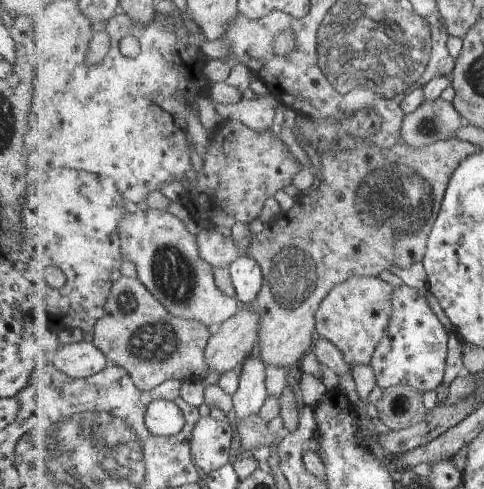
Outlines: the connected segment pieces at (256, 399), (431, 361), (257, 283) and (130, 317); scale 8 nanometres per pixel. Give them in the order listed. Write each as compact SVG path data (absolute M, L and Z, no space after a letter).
M247 358L241 366L241 386L233 396L234 411L232 416L239 419L258 415L270 397L270 391L265 386L266 366L262 358Z
M406 285L394 291L390 326L387 326L383 341L379 342L374 358L371 358L378 386L383 390L407 384L424 393L428 390L435 391L443 382L449 354L449 330L441 324L439 316L431 310L427 298L420 291Z
M244 255L231 264L230 272L238 301L244 306L250 306L259 296L265 282L261 266L253 258Z
M123 276L119 278L119 281L114 282L114 289L111 290L105 310L106 314L98 321L98 326L95 326L95 331L90 339L107 356L109 365L118 365L127 370L139 390L155 390L169 380L201 381L199 377L203 373L211 372L211 366L205 362L203 351L205 344L210 341L214 329L197 320L187 320L187 318L183 319L171 314L169 308L159 298L155 298L155 294L148 290L147 286L137 277Z

